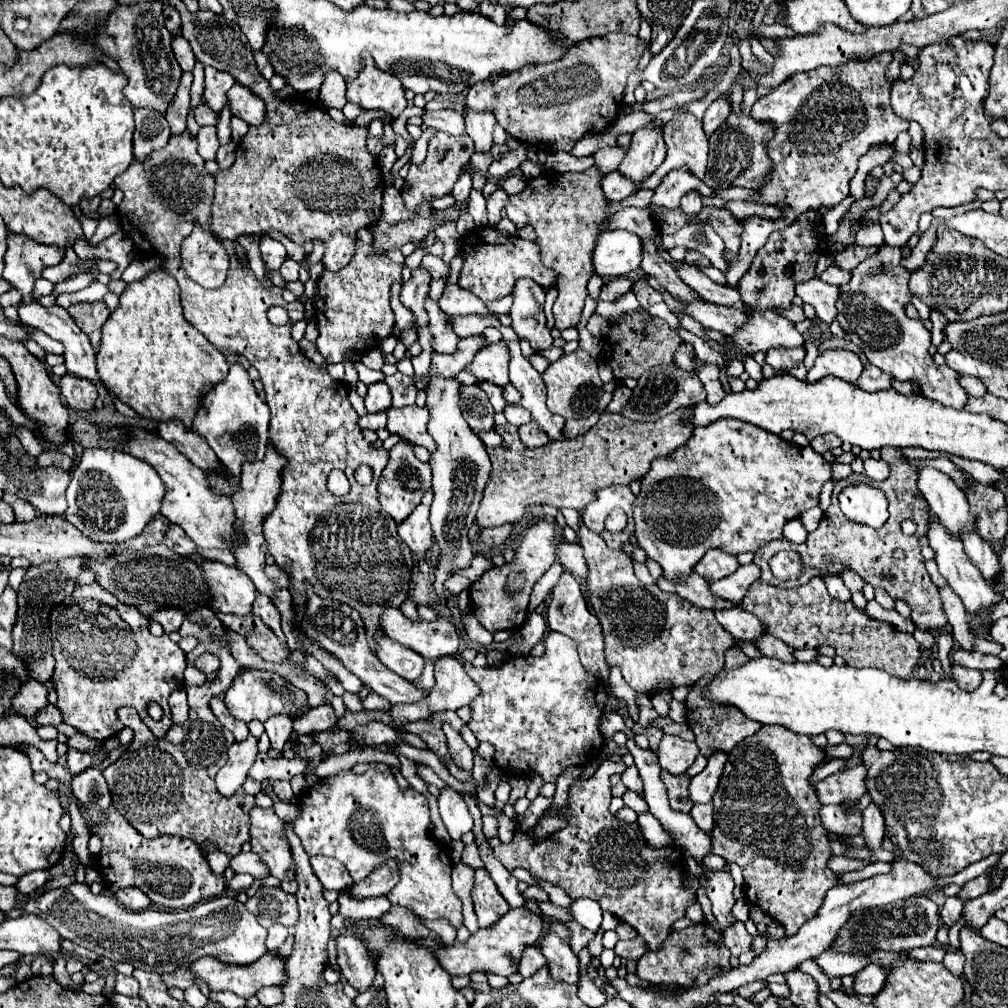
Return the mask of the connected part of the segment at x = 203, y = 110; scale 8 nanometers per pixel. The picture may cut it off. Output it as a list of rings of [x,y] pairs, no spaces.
[[[200,103],[200,105],[194,109],[194,117],[196,117],[196,121],[198,121],[200,127],[204,127],[204,125],[216,125],[216,123],[218,123],[218,113],[212,111],[212,109],[208,107],[208,103]]]

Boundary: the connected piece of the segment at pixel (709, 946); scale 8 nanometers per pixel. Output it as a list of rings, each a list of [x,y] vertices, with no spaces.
[[[698,923],[668,935],[660,951],[650,951],[642,955],[638,959],[636,975],[654,985],[676,983],[684,987],[700,987],[700,983],[708,983],[708,979],[714,979],[716,975],[724,975],[724,971],[730,971],[730,969],[732,969],[730,949],[724,945],[722,935],[714,931],[708,923]]]

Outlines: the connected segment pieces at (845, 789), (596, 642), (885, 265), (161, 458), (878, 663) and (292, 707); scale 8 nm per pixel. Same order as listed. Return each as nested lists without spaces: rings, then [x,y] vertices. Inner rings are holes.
[[[864,765],[846,767],[846,769],[826,777],[826,779],[818,781],[814,785],[816,787],[816,795],[818,795],[822,805],[830,805],[830,803],[856,805],[866,795],[864,777],[866,777]]]
[[[564,571],[558,585],[552,589],[552,599],[550,599],[546,615],[548,615],[548,627],[552,631],[568,635],[578,645],[580,661],[586,667],[586,671],[590,671],[592,675],[606,681],[608,673],[610,673],[610,667],[604,659],[604,633],[602,633],[602,627],[600,627],[600,621],[596,619],[596,615],[592,615],[592,611],[588,609],[588,605],[584,601],[584,595],[580,591],[580,583],[572,573]]]
[[[884,245],[852,271],[852,281],[848,285],[842,285],[842,295],[836,303],[836,321],[846,331],[846,339],[858,345],[872,365],[898,381],[916,381],[924,397],[962,411],[968,403],[968,393],[960,385],[958,373],[946,365],[934,363],[928,351],[930,331],[904,313],[904,305],[910,301],[908,281],[910,273],[902,267],[902,249]]]
[[[134,429],[134,431],[136,431],[136,437],[132,437],[126,443],[124,451],[148,461],[162,477],[162,481],[166,485],[166,495],[162,499],[160,513],[166,515],[172,523],[180,525],[186,531],[186,535],[202,549],[210,547],[210,549],[234,551],[236,547],[242,547],[244,535],[240,533],[240,527],[234,525],[236,515],[234,515],[230,497],[216,493],[214,487],[210,485],[206,473],[202,469],[198,469],[196,465],[192,465],[192,461],[188,457],[184,457],[180,451],[176,451],[176,447],[172,447],[172,443],[160,439],[158,435],[150,435],[142,429]]]
[[[812,577],[808,585],[796,589],[778,589],[756,581],[740,607],[752,611],[766,623],[770,635],[782,639],[790,647],[808,649],[830,645],[850,667],[876,667],[894,677],[906,679],[912,675],[920,659],[922,647],[910,633],[900,633],[886,621],[870,619],[864,611],[856,609],[852,601],[842,603],[832,599],[820,577]]]
[[[248,669],[244,673],[240,673],[232,687],[226,691],[224,703],[230,711],[232,717],[250,723],[254,719],[266,723],[268,717],[278,715],[278,713],[292,713],[292,715],[304,715],[308,713],[312,707],[308,705],[306,693],[302,689],[296,689],[292,683],[288,683],[286,679],[282,679],[278,673],[268,673],[268,671],[256,671],[256,669]]]

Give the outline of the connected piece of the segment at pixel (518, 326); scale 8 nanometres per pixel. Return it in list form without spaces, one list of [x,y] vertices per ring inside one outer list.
[[[518,279],[512,297],[512,329],[518,333],[518,337],[528,339],[534,351],[548,349],[554,339],[546,327],[544,287],[540,287],[532,279]]]

